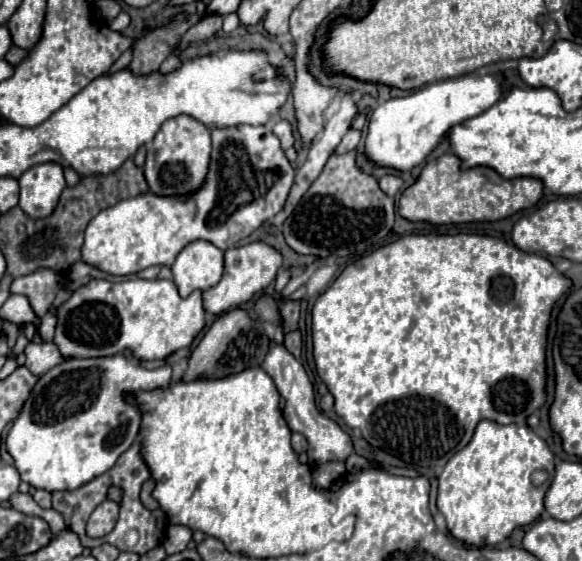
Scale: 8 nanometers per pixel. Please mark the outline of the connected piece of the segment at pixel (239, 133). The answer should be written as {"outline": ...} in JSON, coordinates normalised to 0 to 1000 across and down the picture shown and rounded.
{"outline":[[[452,223],[366,230],[363,241],[366,273],[352,330],[325,351],[270,351],[263,344],[253,344],[229,355],[211,355],[201,365],[170,376],[170,383],[163,383],[146,408],[146,433],[139,440],[143,469],[153,469],[187,490],[229,490],[259,472],[297,472],[308,447],[338,426],[369,433],[369,440],[383,447],[404,440],[407,430],[428,422],[452,394],[469,390],[486,373],[507,319],[507,301],[493,287],[479,248]]]}

